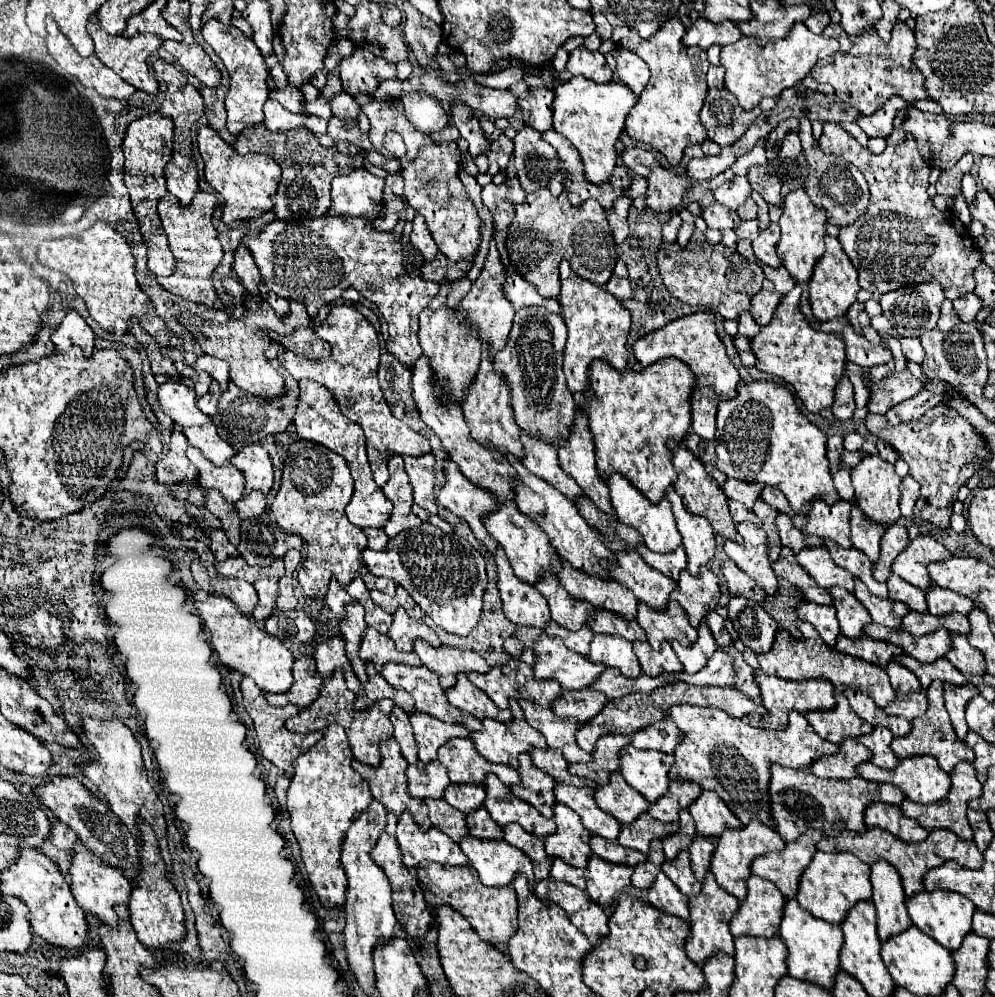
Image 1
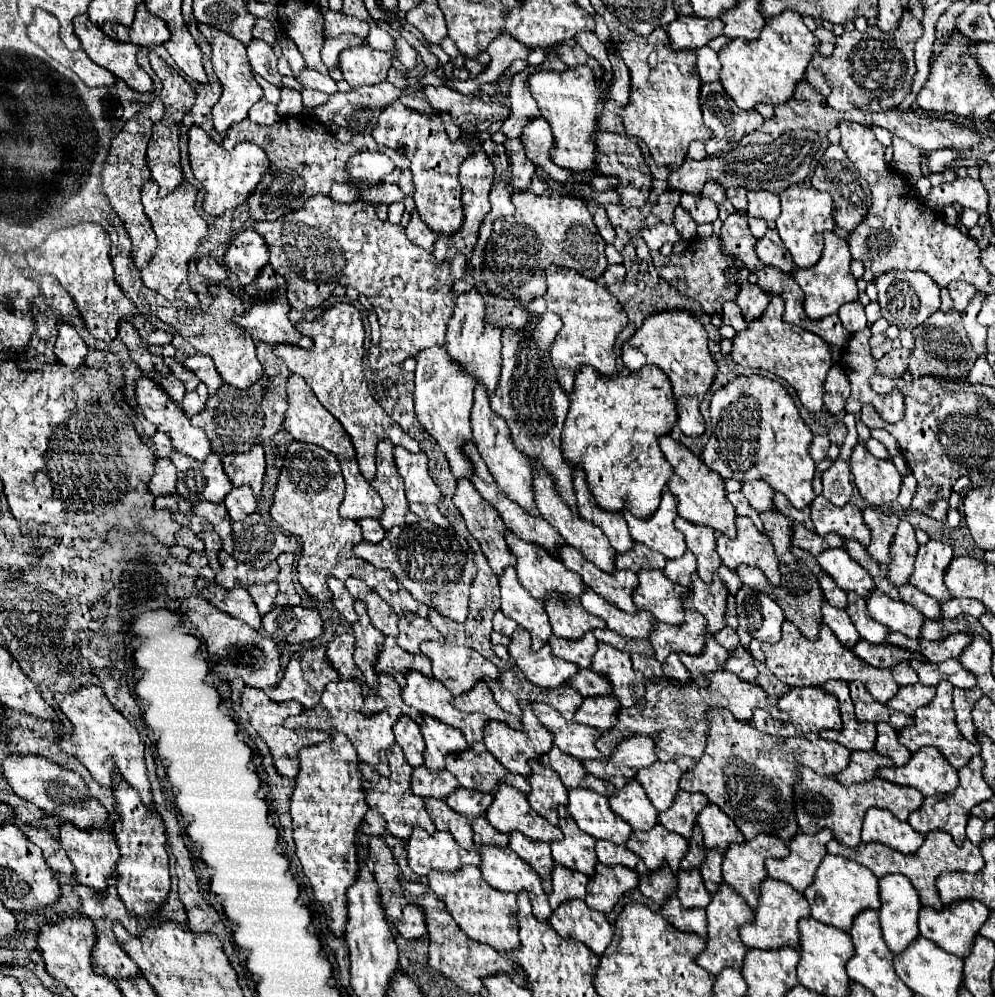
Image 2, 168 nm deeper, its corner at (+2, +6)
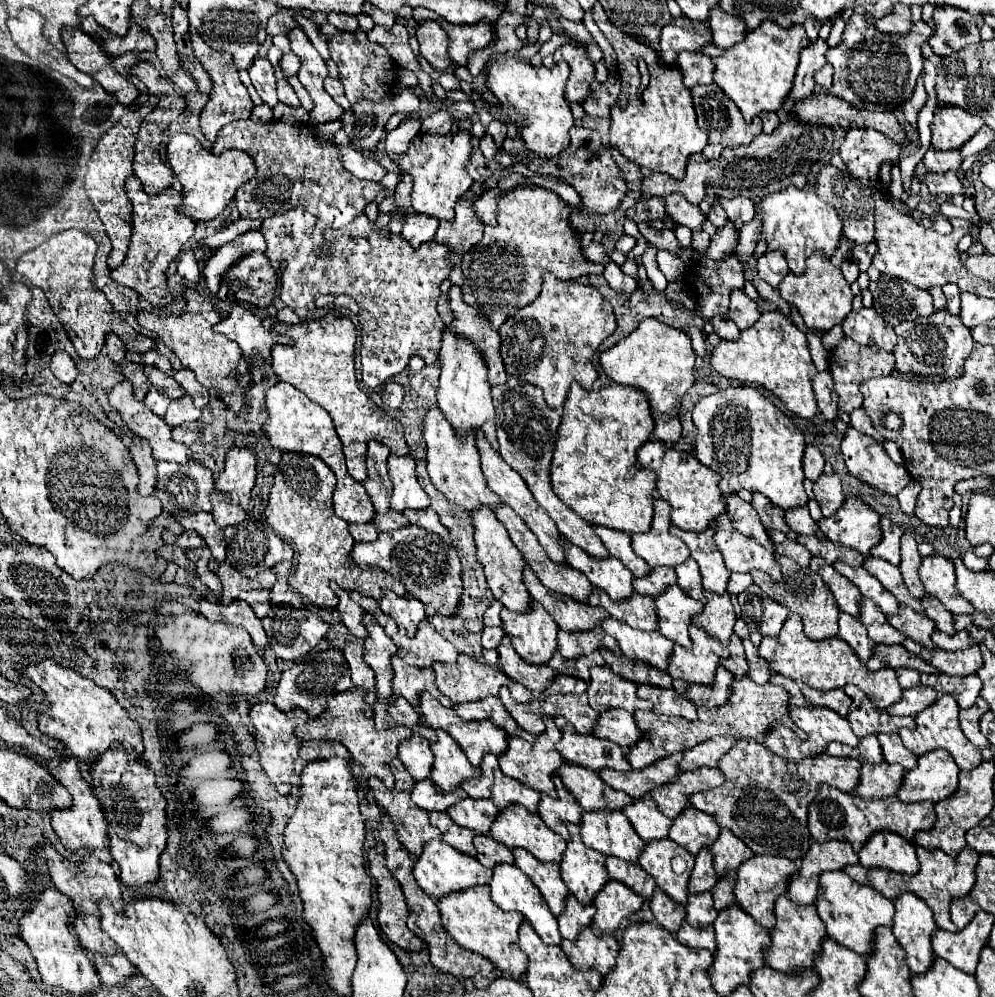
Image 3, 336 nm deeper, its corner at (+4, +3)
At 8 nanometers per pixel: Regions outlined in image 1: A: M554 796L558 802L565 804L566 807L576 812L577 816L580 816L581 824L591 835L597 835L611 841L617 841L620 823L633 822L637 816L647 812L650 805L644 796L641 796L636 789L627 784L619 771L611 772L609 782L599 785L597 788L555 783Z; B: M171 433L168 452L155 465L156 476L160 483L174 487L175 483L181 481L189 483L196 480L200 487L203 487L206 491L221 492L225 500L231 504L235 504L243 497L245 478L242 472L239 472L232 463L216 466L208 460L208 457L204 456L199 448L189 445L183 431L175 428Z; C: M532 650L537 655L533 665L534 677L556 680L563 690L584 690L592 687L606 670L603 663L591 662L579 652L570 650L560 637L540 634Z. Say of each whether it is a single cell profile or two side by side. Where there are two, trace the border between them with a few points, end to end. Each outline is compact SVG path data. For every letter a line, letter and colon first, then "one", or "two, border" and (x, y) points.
A: two, border (595, 788), (593, 794), (595, 802), (620, 822)
B: two, border (189, 445), (185, 450), (185, 455), (196, 469), (197, 479)
C: one

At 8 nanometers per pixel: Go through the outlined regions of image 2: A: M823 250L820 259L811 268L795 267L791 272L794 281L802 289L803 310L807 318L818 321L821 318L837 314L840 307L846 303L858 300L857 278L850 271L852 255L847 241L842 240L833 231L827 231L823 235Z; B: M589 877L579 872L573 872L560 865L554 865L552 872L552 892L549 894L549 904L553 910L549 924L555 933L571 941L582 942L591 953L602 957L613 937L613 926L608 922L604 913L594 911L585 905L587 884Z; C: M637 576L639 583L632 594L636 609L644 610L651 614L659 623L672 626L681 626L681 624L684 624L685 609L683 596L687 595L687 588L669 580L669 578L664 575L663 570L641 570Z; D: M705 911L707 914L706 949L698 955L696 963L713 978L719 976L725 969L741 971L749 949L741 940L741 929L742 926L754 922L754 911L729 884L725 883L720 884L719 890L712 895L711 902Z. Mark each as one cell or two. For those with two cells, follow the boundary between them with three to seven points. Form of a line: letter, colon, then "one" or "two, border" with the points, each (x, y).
A: one
B: two, border (583, 900), (578, 898), (571, 900), (553, 911)
C: one
D: one

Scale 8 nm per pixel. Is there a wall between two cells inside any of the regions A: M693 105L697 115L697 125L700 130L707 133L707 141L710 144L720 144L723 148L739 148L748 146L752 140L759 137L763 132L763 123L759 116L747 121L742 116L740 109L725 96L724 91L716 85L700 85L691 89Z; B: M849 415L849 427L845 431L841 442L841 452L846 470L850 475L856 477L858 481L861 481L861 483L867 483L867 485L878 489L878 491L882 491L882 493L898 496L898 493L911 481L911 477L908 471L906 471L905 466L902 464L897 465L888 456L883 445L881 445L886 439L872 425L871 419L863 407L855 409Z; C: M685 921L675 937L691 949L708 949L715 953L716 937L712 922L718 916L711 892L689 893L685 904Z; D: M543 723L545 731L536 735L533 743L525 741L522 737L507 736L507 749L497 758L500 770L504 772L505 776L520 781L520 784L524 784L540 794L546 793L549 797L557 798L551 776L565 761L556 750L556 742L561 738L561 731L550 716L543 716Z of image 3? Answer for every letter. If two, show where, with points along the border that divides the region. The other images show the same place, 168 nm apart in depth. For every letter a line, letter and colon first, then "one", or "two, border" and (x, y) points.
A: one
B: two, border (849, 426), (871, 436), (880, 444)
C: two, border (685, 921), (693, 927), (711, 926)
D: one

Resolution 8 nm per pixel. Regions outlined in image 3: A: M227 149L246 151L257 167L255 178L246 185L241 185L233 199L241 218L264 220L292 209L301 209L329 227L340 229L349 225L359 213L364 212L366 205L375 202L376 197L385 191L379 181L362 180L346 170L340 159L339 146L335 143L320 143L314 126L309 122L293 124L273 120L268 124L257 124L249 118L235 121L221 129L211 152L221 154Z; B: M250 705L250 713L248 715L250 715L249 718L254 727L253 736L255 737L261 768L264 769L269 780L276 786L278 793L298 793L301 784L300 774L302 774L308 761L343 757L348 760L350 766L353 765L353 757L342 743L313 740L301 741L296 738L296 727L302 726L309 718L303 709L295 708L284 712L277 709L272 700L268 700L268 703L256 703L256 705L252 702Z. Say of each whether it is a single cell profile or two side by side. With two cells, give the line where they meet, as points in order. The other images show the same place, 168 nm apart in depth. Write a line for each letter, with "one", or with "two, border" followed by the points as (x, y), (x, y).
A: one
B: one

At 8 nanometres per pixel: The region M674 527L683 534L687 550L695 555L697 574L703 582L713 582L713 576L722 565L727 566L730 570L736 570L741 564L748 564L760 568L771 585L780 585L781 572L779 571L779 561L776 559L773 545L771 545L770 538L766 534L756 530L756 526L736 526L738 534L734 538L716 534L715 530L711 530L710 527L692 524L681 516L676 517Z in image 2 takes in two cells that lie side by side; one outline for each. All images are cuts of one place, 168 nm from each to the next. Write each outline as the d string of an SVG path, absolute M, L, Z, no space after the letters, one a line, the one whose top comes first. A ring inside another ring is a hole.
M681 516L676 517L674 527L683 534L687 550L690 550L697 559L697 574L705 583L713 582L713 576L723 565L718 557L717 534L707 526L699 526L688 522Z
M736 526L736 530L738 534L734 538L717 534L716 551L723 566L730 570L736 570L741 564L757 566L771 585L779 586L779 561L770 538L756 530L756 526Z

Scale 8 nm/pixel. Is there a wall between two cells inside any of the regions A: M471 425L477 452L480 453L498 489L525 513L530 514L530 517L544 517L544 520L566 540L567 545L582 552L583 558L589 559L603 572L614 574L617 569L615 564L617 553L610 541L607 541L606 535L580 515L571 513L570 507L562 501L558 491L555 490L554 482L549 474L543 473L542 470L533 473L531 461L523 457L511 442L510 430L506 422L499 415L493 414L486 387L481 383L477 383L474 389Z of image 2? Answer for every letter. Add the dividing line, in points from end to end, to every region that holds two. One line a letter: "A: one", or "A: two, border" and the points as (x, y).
A: two, border (534, 474), (532, 476), (532, 489), (534, 500), (541, 516)

